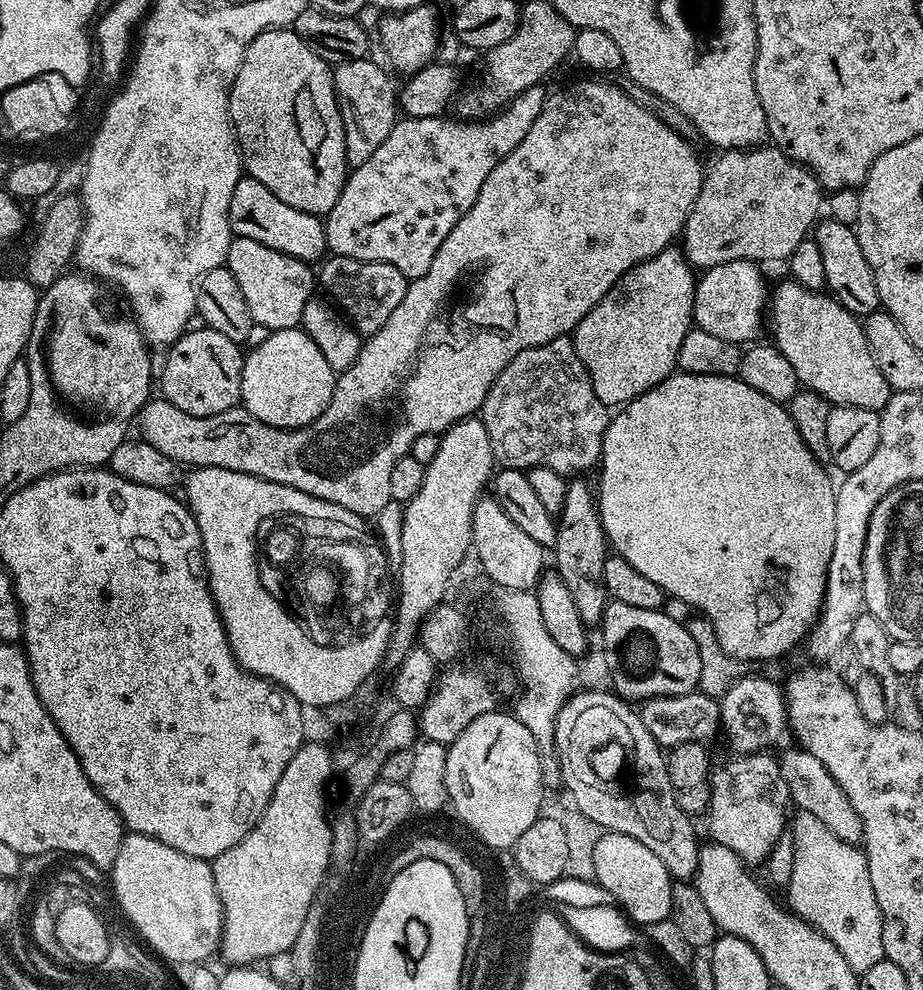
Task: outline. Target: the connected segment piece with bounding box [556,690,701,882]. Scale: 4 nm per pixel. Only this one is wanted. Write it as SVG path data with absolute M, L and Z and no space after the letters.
M612 690L580 692L571 696L556 716L556 756L560 759L563 787L568 787L576 810L593 819L603 830L638 838L642 846L647 846L653 854L662 858L662 866L666 866L673 881L688 882L695 877L701 841L696 840L693 817L678 806L676 791L674 786L670 786L665 753L646 730L639 711L629 701Z

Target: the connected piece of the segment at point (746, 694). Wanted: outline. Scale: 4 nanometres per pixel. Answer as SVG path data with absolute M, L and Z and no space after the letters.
M744 674L725 690L720 701L720 727L728 735L728 744L736 754L760 754L783 732L788 723L788 708L784 705L784 689L768 676Z

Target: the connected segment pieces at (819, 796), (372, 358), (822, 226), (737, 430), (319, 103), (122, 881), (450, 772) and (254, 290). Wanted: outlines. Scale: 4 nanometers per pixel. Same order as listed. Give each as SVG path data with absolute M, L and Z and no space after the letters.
M792 746L789 752L779 753L778 759L782 778L788 787L789 801L795 807L797 804L800 812L813 812L831 832L838 834L838 838L842 838L847 844L859 845L864 839L864 827L860 816L854 810L854 806L850 806L850 798L846 798L842 786L838 786L830 770L826 770L826 766L822 766L822 762L814 758L814 754L798 746Z
M588 78L592 80L584 80L581 84L572 84L568 88L568 92L560 92L557 94L549 95L548 103L544 105L542 114L534 120L534 126L530 126L530 134L526 134L526 138L522 138L522 142L518 142L518 146L514 146L514 150L510 150L510 154L506 154L506 158L502 158L502 162L498 162L498 166L494 166L494 170L490 170L490 178L486 178L486 182L482 182L482 190L478 194L478 198L474 202L474 206L470 206L470 210L466 210L466 214L462 214L462 218L458 222L458 226L454 226L454 230L450 230L450 234L446 234L446 242L442 242L442 246L438 246L438 254L434 254L434 262L430 262L430 270L426 270L426 274L422 274L417 280L409 283L406 294L402 298L402 302L398 302L398 307L395 308L394 314L390 314L390 318L386 318L386 326L382 326L382 330L378 330L374 335L367 337L360 345L360 353L356 361L349 366L349 368L341 371L336 378L336 385L332 391L330 402L326 406L326 410L322 410L322 414L318 418L314 418L314 422L310 422L301 428L275 428L266 422L262 422L258 418L254 418L254 414L250 414L242 406L237 406L226 410L222 414L210 414L209 416L195 416L194 414L186 414L186 410L178 410L178 406L174 406L170 401L163 398L149 398L144 401L143 408L138 413L138 424L140 420L139 435L150 446L154 446L154 450L158 450L162 454L166 454L166 458L176 461L177 465L191 466L192 468L205 468L206 466L222 466L222 470L238 470L242 474L254 474L258 478L266 478L270 482L282 482L286 486L294 486L294 490L302 490L306 494L310 494L314 498L322 498L326 502L334 502L336 507L345 508L354 514L363 516L365 518L375 518L376 515L382 510L382 506L386 506L391 502L392 495L390 494L390 473L394 471L394 466L398 462L398 458L409 455L412 451L412 443L414 438L418 438L418 434L430 434L431 432L443 434L447 428L454 426L460 420L466 420L475 417L479 413L480 407L486 402L486 394L490 390L490 386L494 386L494 382L498 378L498 374L502 374L502 370L506 370L506 366L515 356L522 350L533 348L534 346L542 346L546 342L550 342L559 336L568 336L576 331L578 322L582 322L582 318L586 318L586 314L590 314L590 310L594 306L598 306L598 302L602 302L602 298L611 290L612 287L618 282L618 278L622 278L622 274L626 274L634 266L638 266L642 262L646 262L650 258L654 258L654 254L658 254L663 248L673 247L674 241L672 240L681 235L684 231L684 223L690 214L690 210L694 206L694 198L698 198L698 190L704 181L704 174L706 171L705 165L700 165L700 156L692 149L693 141L691 139L684 139L678 133L666 126L658 118L654 116L649 110L643 109L634 102L633 98L621 88L619 83L603 84L603 79Z
M824 218L815 225L814 239L822 250L822 262L826 266L826 288L832 299L857 318L877 311L880 299L878 286L874 286L874 270L870 270L870 262L866 262L862 246L858 246L855 227Z
M680 372L667 376L658 386L654 386L650 390L646 390L646 394L642 394L638 398L634 398L631 402L623 405L619 409L620 412L611 417L608 422L608 429L604 435L602 442L602 454L600 455L600 463L598 465L598 473L600 472L600 488L598 484L598 503L600 505L600 521L604 527L604 537L608 539L611 551L622 557L626 562L630 562L630 566L634 566L634 570L638 570L638 574L646 574L646 578L650 578L650 582L654 582L669 597L672 596L676 600L681 600L684 604L689 604L701 617L704 617L713 624L714 634L717 636L718 642L722 646L722 650L726 654L733 657L739 662L747 662L746 660L776 660L779 656L784 656L796 643L803 641L811 632L813 624L820 616L820 607L824 605L824 591L826 590L826 574L830 566L830 554L834 550L834 506L836 505L836 488L834 480L828 477L828 472L823 463L816 459L815 452L812 452L806 446L806 442L802 442L802 434L798 434L798 426L794 426L794 422L790 418L787 407L778 402L774 402L770 398L766 398L766 394L758 394L758 390L754 390L754 386L746 386L746 382L742 382L736 376L703 376L702 374L690 374L689 372Z
M291 27L271 28L268 32L258 34L254 42L246 50L242 58L242 66L234 78L234 86L230 90L230 118L232 129L236 132L236 143L240 145L242 168L247 175L262 182L270 194L278 194L286 206L294 206L294 210L302 210L306 214L314 214L321 218L327 217L329 210L338 202L338 194L342 194L344 184L348 180L350 165L346 156L346 138L344 137L344 116L340 113L340 101L336 98L336 91L332 85L333 69L312 48L308 41L303 40Z
M128 832L122 846L118 846L118 858L114 858L110 873L116 878L120 898L128 910L127 923L132 923L140 931L141 938L153 948L151 951L157 957L173 960L176 964L196 966L217 955L220 935L224 933L224 911L209 861L182 854L174 850L174 846L166 846L166 842L158 842L158 838Z
M493 710L474 718L474 722L470 722L470 726L466 726L466 730L462 730L462 734L458 734L454 738L454 742L447 745L448 753L446 754L446 790L448 791L448 803L451 811L456 811L457 818L488 847L488 850L512 849L518 842L518 838L522 838L522 834L526 834L526 830L530 830L530 826L534 826L534 822L540 819L542 815L540 807L543 806L544 795L546 795L542 778L542 766L539 765L537 747L534 746L534 734L530 734L530 730L526 730L526 726L522 726L522 722L511 711L500 711Z
M233 235L226 266L242 289L242 298L246 298L253 325L260 327L261 324L264 330L277 332L283 328L297 327L301 323L303 310L314 296L314 272L308 269L311 267L305 261L282 254L282 250L270 250L270 246L254 242L254 238Z

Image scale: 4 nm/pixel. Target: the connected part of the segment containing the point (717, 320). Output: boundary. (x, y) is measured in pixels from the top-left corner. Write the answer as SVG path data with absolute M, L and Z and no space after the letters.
M731 260L722 262L722 266L703 269L694 294L692 318L695 327L741 346L759 341L760 331L766 328L766 288L764 292L760 268L755 260Z

